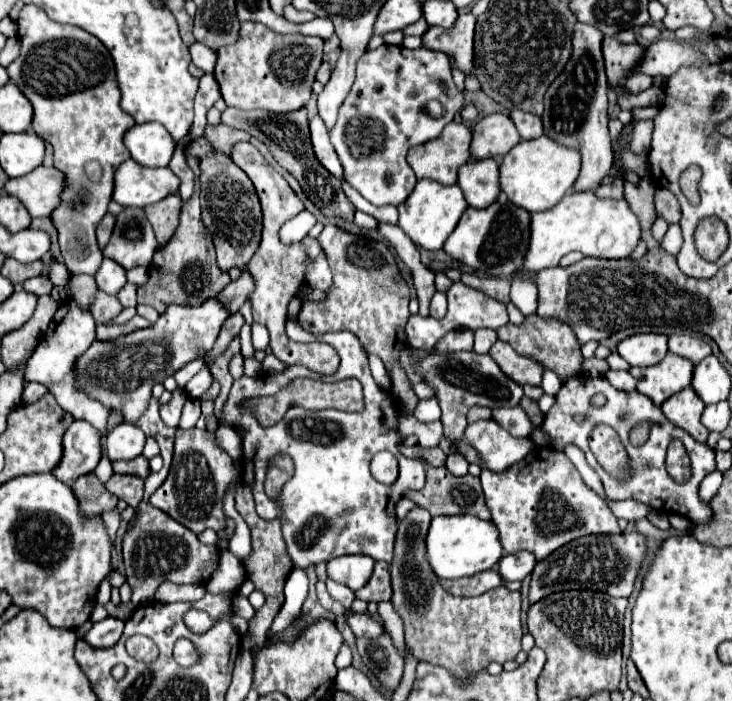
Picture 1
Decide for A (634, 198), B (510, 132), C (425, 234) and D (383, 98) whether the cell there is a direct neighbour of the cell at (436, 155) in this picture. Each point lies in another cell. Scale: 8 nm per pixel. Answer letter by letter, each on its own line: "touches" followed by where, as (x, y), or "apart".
A: apart
B: touches (470, 142)
C: touches (436, 181)
D: touches (418, 145)

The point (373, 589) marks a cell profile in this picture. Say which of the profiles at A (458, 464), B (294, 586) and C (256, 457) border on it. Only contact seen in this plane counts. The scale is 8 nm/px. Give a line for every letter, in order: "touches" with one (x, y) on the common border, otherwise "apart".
A: apart
B: apart
C: touches (382, 560)

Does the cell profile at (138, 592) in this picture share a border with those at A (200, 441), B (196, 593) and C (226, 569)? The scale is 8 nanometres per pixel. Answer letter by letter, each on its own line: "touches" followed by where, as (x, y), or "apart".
A: touches (172, 518)
B: touches (175, 583)
C: touches (215, 568)

